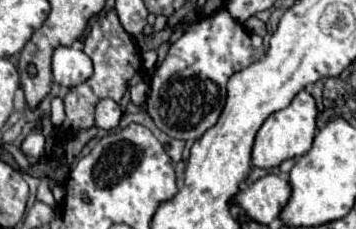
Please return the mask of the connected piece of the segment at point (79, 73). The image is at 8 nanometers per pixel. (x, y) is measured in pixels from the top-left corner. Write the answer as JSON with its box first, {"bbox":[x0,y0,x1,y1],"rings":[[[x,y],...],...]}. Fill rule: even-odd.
{"bbox":[53,47,93,87],"rings":[[[57,47],[53,53],[53,79],[63,87],[77,87],[93,75],[91,59],[73,47]]]}

